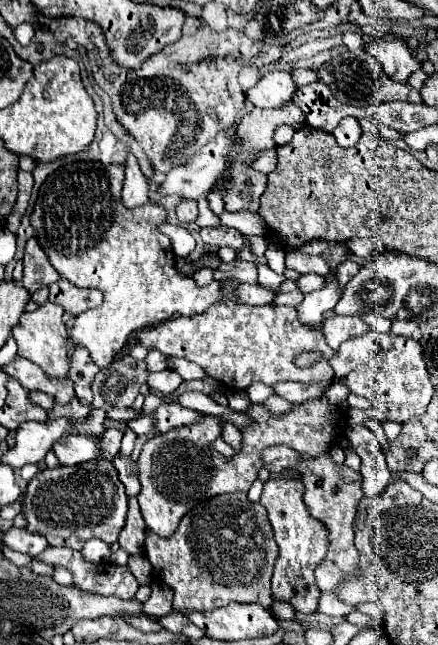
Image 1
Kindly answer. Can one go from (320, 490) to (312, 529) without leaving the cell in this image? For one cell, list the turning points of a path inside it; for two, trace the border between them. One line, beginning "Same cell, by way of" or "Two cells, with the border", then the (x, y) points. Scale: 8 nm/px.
Two cells, with the border (303, 482), (303, 499), (307, 504), (308, 514), (311, 514), (312, 518), (319, 519), (320, 522), (324, 523), (324, 526), (327, 526), (328, 542)

